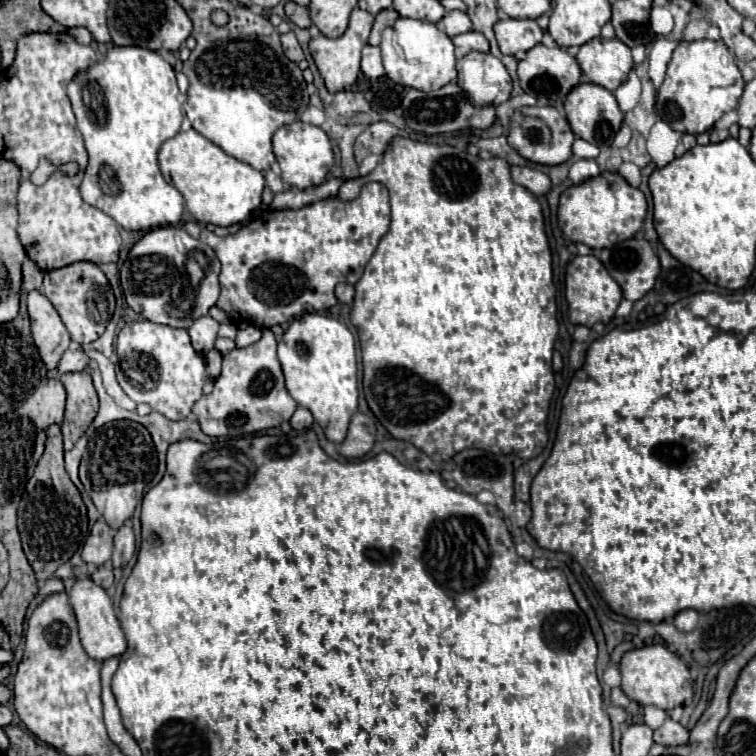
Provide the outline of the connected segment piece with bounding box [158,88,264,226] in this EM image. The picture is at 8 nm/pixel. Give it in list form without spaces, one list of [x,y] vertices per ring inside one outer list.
[[[178,88],[178,102],[182,104],[182,124],[180,124],[178,134],[174,138],[166,140],[162,144],[162,148],[160,148],[160,152],[158,152],[160,170],[162,170],[162,174],[164,174],[164,178],[168,182],[170,182],[170,174],[172,174],[172,184],[182,192],[182,196],[186,200],[188,212],[198,222],[202,222],[202,224],[216,224],[216,226],[232,226],[232,224],[244,222],[260,206],[260,196],[262,196],[262,190],[264,190],[264,174],[258,172],[258,170],[254,170],[250,164],[240,162],[234,156],[226,154],[220,146],[216,146],[214,142],[210,142],[208,138],[204,138],[202,134],[198,134],[192,128],[192,122],[188,120],[186,110],[184,110],[184,104],[186,104],[187,99],[187,90],[186,94],[182,94],[180,88]]]

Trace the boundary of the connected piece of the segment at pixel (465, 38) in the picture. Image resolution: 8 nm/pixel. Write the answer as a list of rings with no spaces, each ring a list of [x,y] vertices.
[[[466,32],[466,34],[458,34],[452,38],[454,46],[456,46],[456,58],[462,58],[466,56],[468,52],[472,50],[478,50],[478,52],[488,52],[490,50],[490,44],[486,40],[486,36],[482,36],[482,32]]]

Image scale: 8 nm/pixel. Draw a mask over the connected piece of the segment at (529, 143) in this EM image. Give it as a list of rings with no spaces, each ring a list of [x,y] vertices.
[[[534,106],[534,108],[520,108],[510,118],[510,132],[508,132],[508,144],[526,160],[536,164],[562,164],[572,156],[572,144],[574,144],[574,132],[568,124],[568,120],[558,114],[552,106]]]

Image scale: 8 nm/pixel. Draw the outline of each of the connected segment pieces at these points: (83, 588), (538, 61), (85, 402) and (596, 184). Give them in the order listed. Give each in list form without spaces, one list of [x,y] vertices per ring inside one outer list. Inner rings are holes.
[[[84,578],[84,582],[76,580],[76,584],[70,590],[70,602],[72,602],[72,608],[74,608],[76,618],[78,618],[82,648],[86,650],[86,654],[92,660],[104,662],[108,658],[122,656],[126,652],[126,636],[124,636],[124,632],[114,616],[112,600],[108,598],[108,594],[102,588],[98,588],[98,584],[94,584],[90,578]]]
[[[544,44],[534,46],[530,52],[526,52],[526,58],[518,64],[518,78],[520,78],[520,86],[526,94],[532,96],[544,96],[544,98],[564,98],[578,82],[580,82],[582,70],[576,62],[576,58],[572,58],[568,52],[564,52],[560,46],[548,48]]]
[[[68,372],[62,374],[60,380],[68,392],[62,434],[64,450],[70,452],[98,414],[98,394],[88,372]]]
[[[602,172],[584,184],[570,186],[560,196],[558,226],[572,242],[582,242],[590,248],[610,248],[616,240],[628,240],[638,234],[646,218],[644,194],[630,186],[618,172]]]

